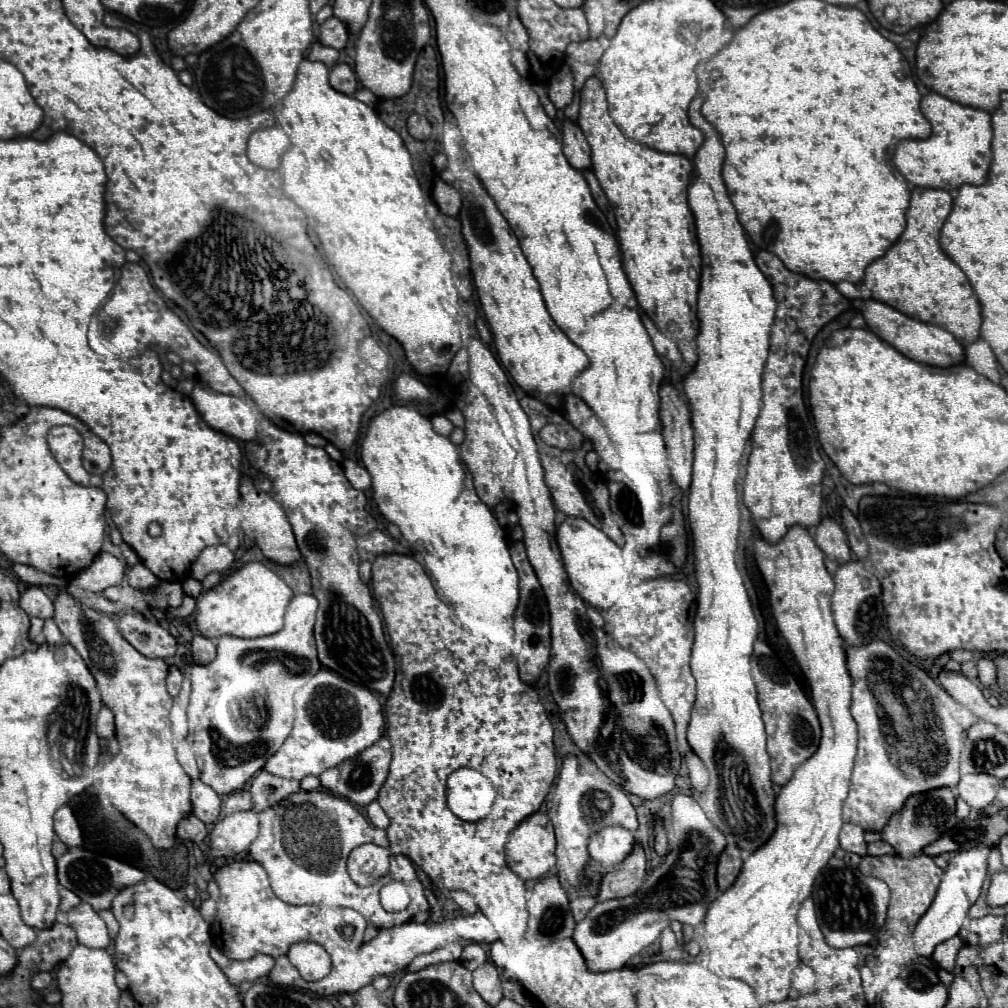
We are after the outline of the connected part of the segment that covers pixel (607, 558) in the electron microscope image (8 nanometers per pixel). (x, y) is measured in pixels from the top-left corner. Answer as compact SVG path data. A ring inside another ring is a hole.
M566 518L558 528L558 546L568 574L568 582L584 602L598 610L608 610L616 602L616 590L630 584L630 574L624 568L622 550L596 526L584 518Z

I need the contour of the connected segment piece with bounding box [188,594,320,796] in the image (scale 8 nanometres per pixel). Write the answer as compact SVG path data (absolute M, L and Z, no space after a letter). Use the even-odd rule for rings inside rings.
M296 594L288 602L284 614L284 628L272 636L262 638L236 638L236 636L220 636L216 640L218 654L206 666L190 666L192 694L188 702L188 742L196 754L200 780L208 784L216 794L226 796L244 788L248 780L262 770L266 760L278 752L278 748L288 738L294 724L294 702L292 696L298 690L298 680L310 678L320 670L320 662L316 658L314 646L314 614L318 602L312 594Z

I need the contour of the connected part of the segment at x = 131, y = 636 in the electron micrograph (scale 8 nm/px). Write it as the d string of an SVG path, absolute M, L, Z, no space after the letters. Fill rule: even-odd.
M138 614L120 616L118 630L140 654L148 658L172 658L176 654L176 640L170 632Z

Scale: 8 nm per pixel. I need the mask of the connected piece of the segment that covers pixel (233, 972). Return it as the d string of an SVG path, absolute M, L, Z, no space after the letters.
M210 948L210 956L212 960L216 960L216 964L220 964L220 970L228 976L228 982L236 986L240 986L242 982L256 982L264 978L274 966L274 960L264 954L258 954L246 962L236 962L228 960L220 950Z

